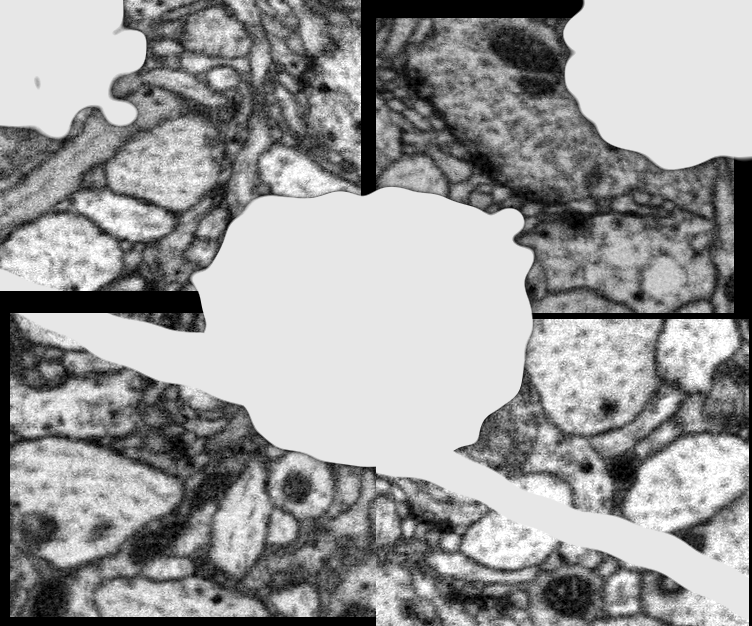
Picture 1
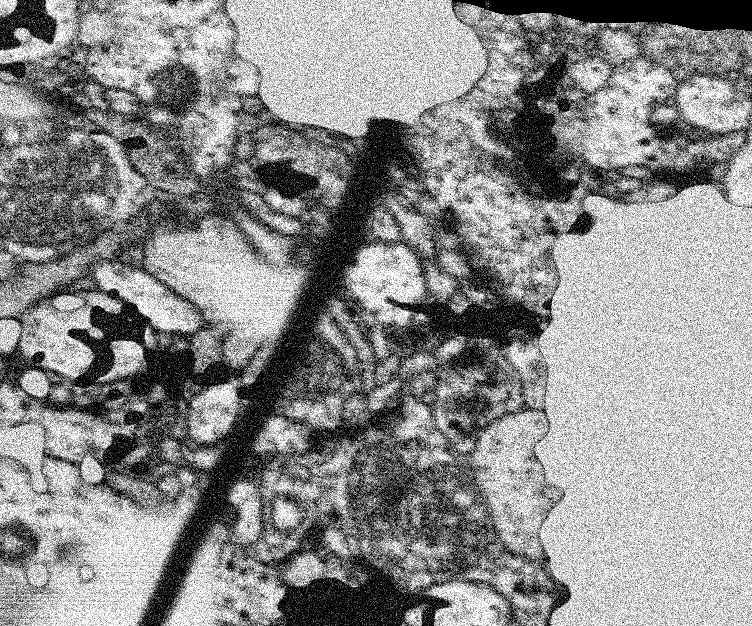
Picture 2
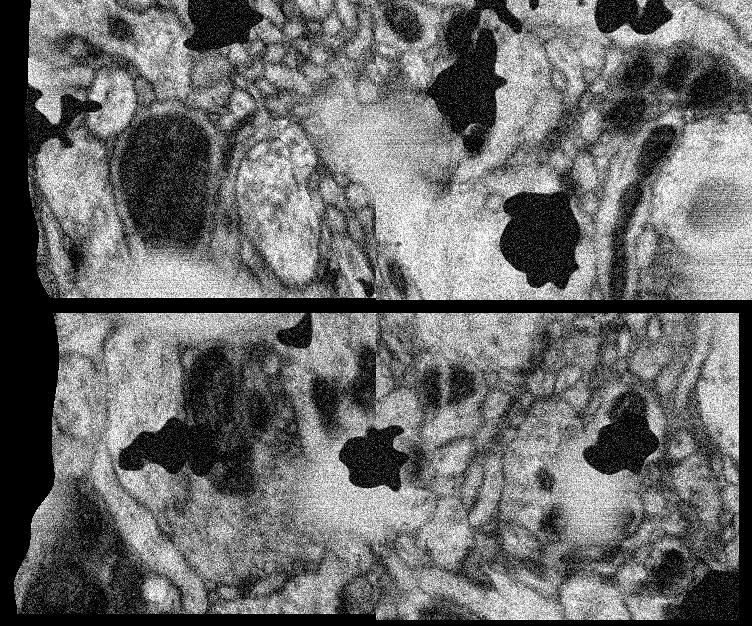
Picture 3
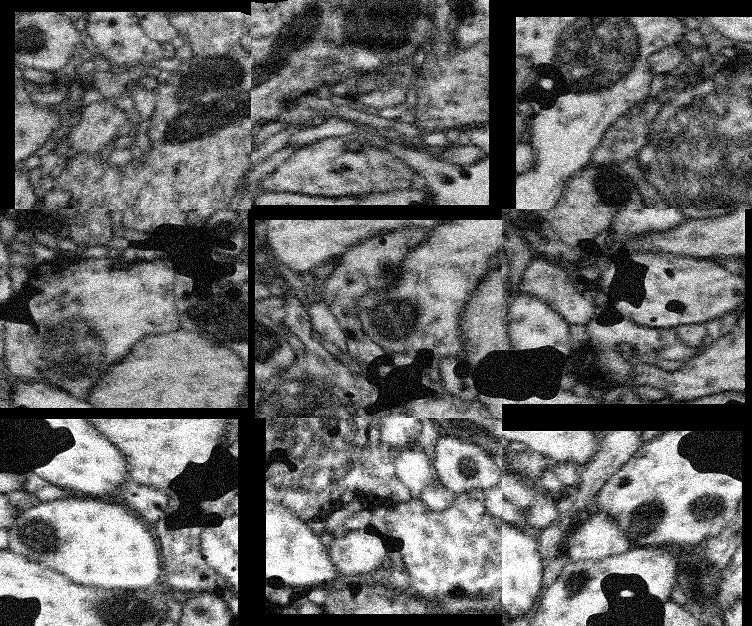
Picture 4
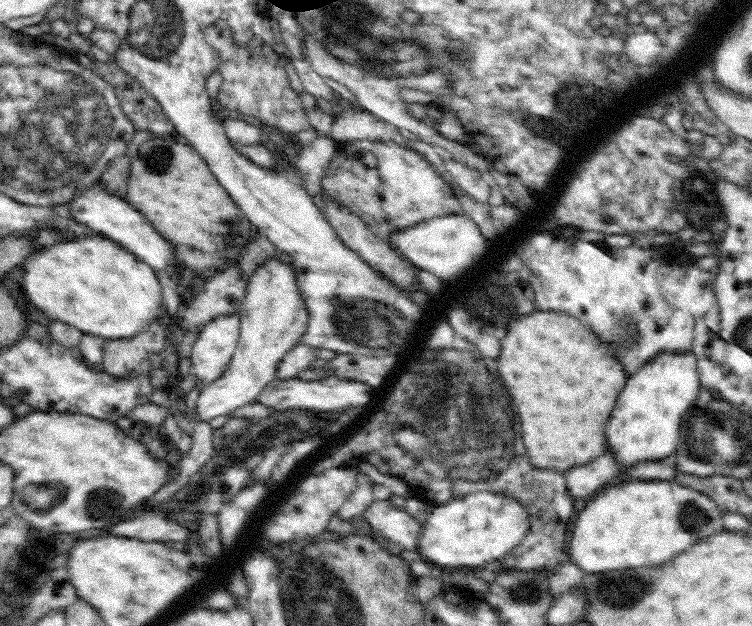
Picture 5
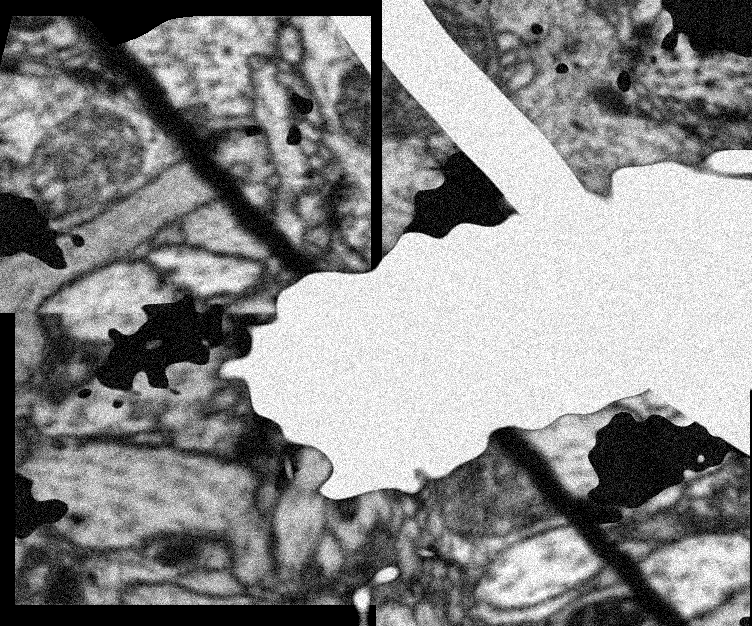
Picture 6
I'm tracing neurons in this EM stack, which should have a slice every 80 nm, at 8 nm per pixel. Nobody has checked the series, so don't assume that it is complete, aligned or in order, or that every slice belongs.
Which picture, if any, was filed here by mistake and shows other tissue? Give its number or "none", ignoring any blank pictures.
3

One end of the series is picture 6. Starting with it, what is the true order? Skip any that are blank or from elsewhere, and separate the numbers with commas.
6, 1, 2, 5, 4

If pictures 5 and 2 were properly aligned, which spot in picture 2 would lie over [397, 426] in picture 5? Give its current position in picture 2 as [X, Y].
[357, 509]

